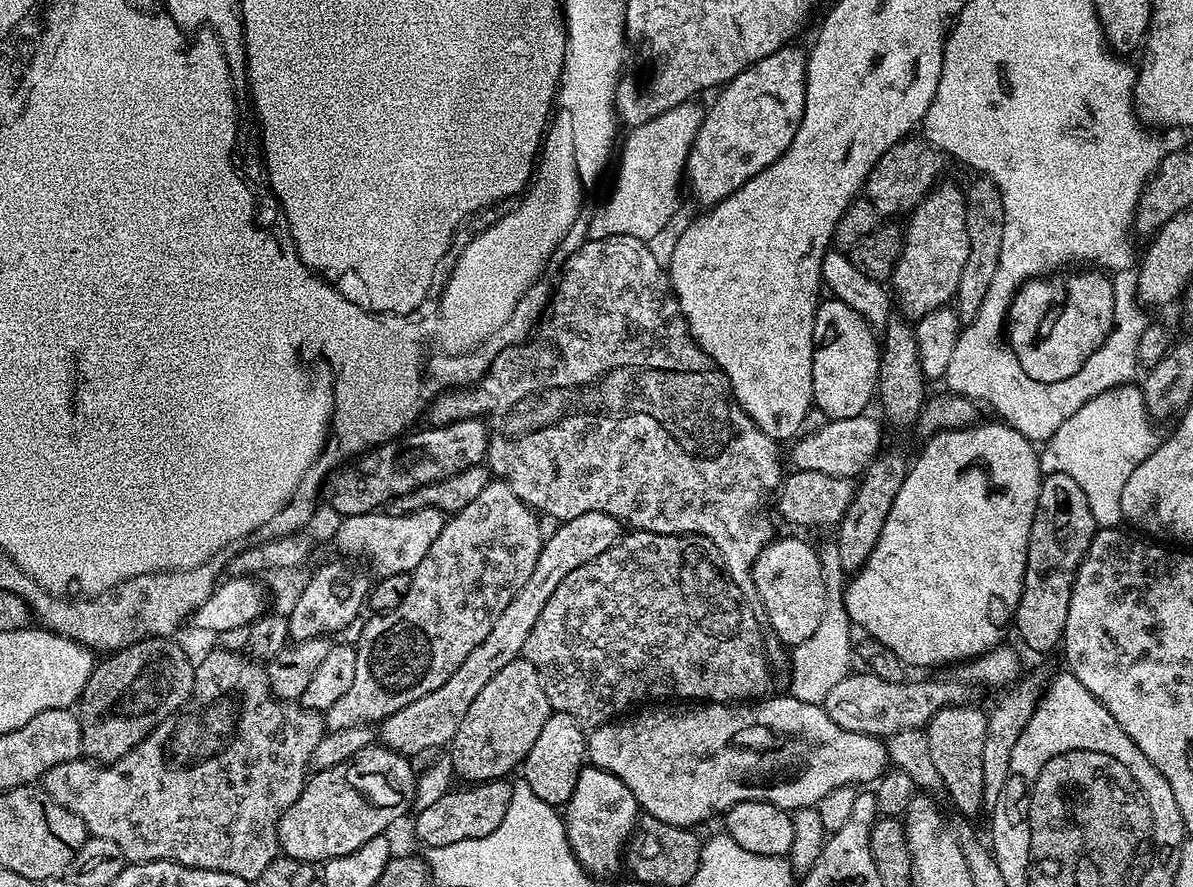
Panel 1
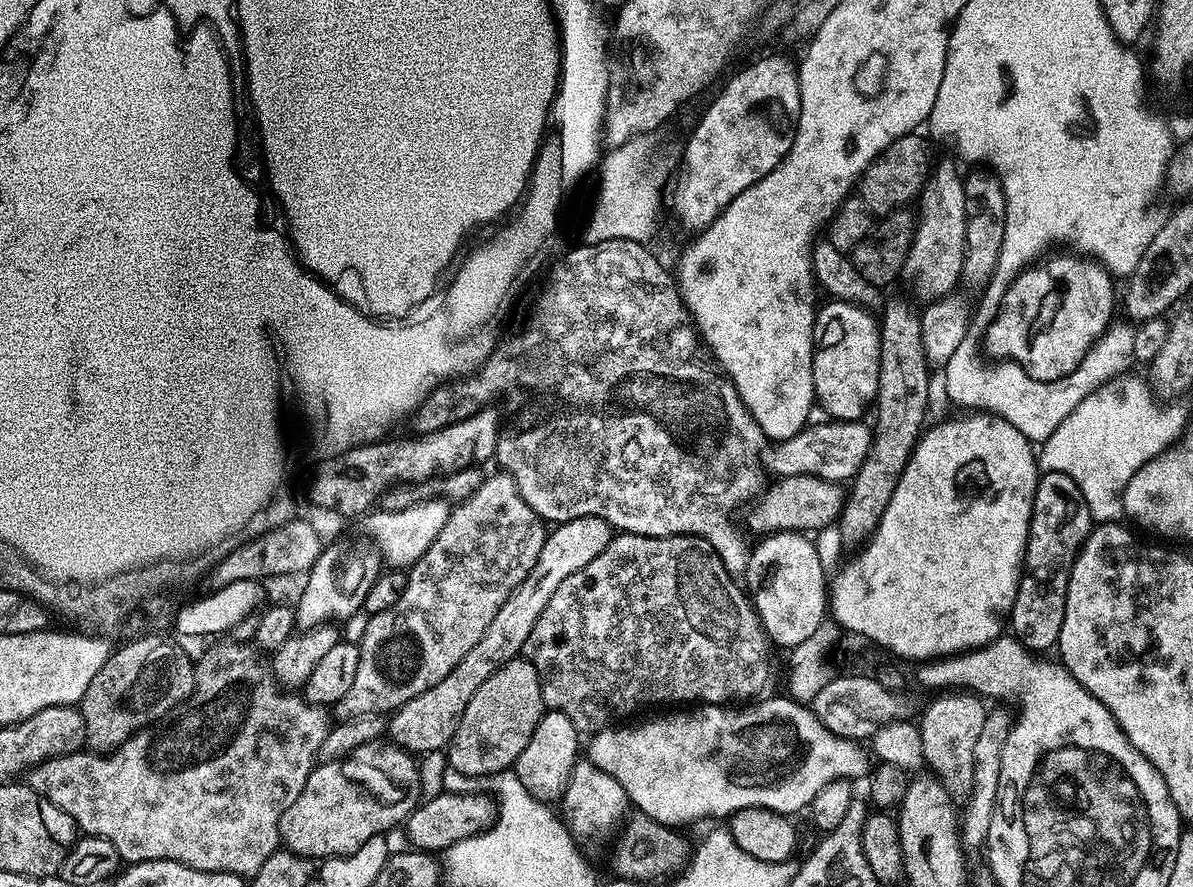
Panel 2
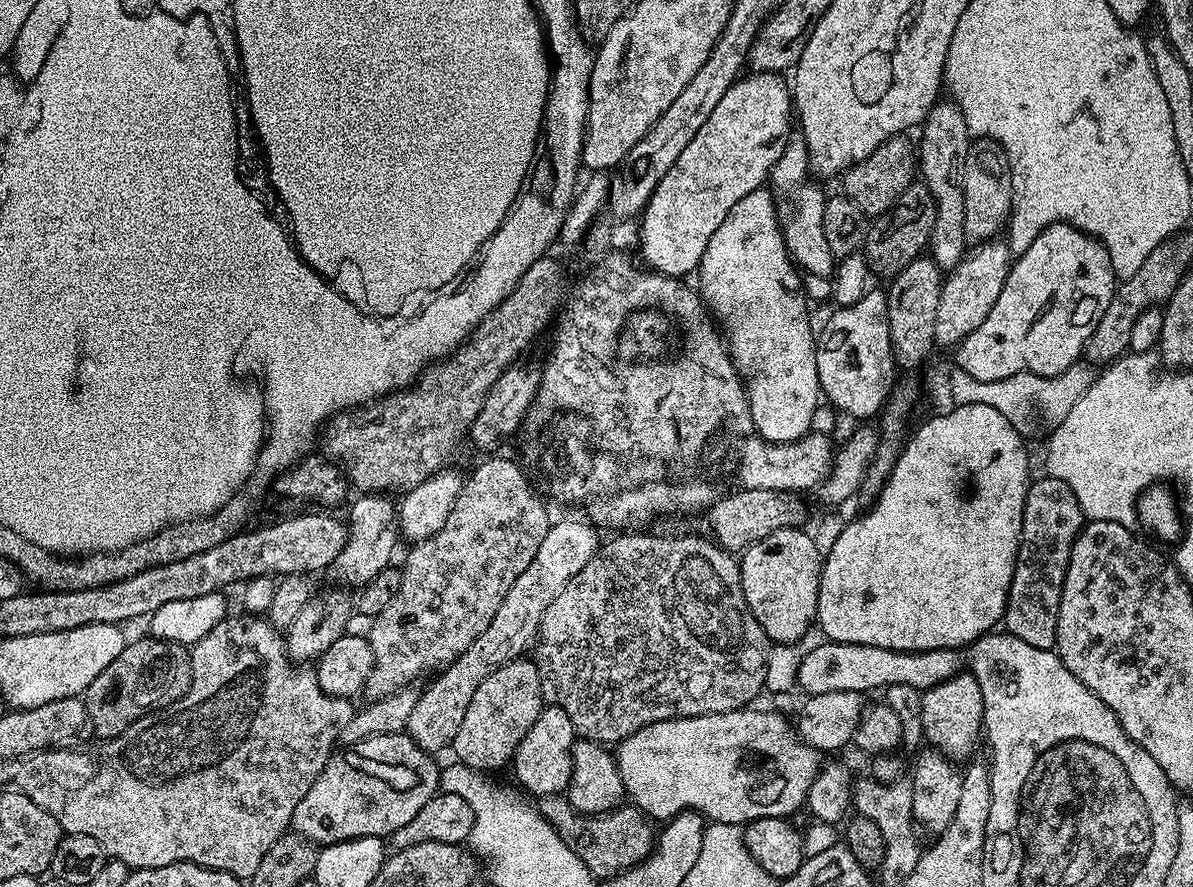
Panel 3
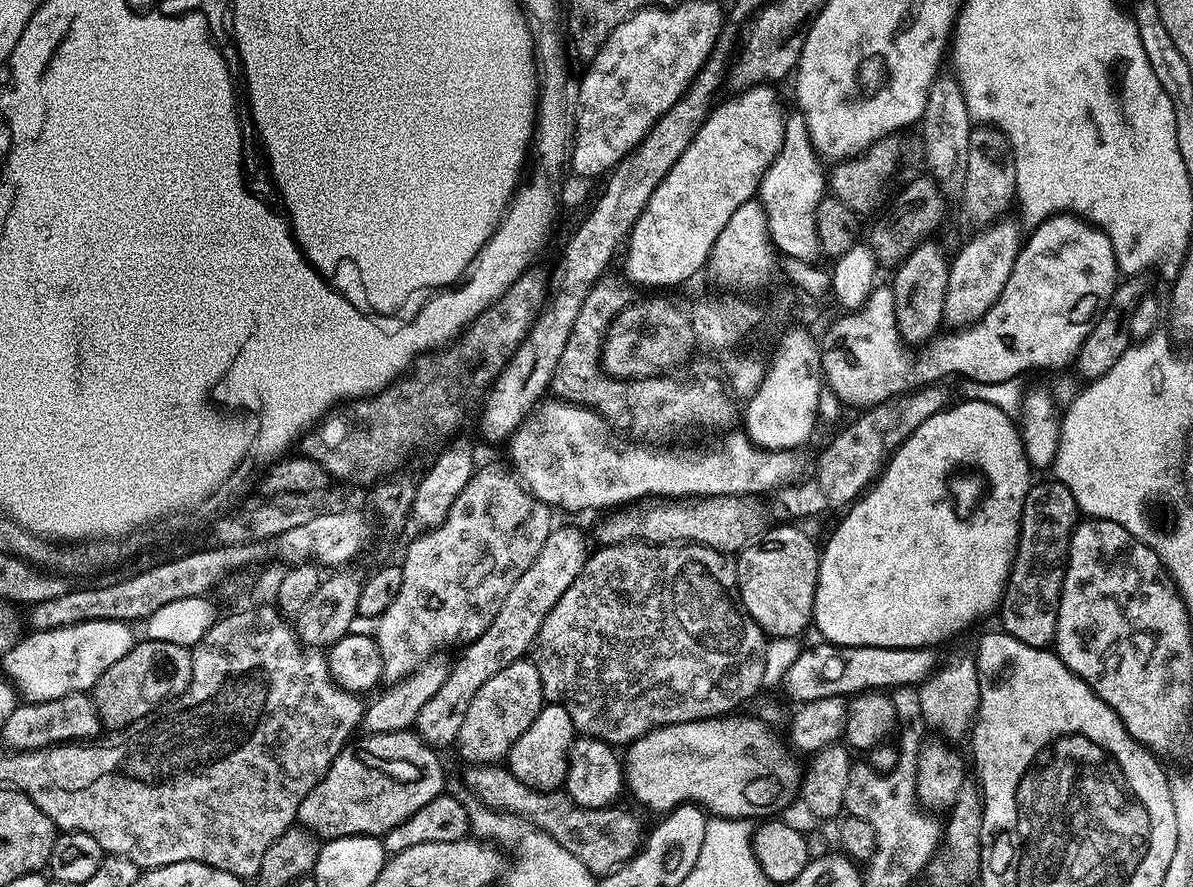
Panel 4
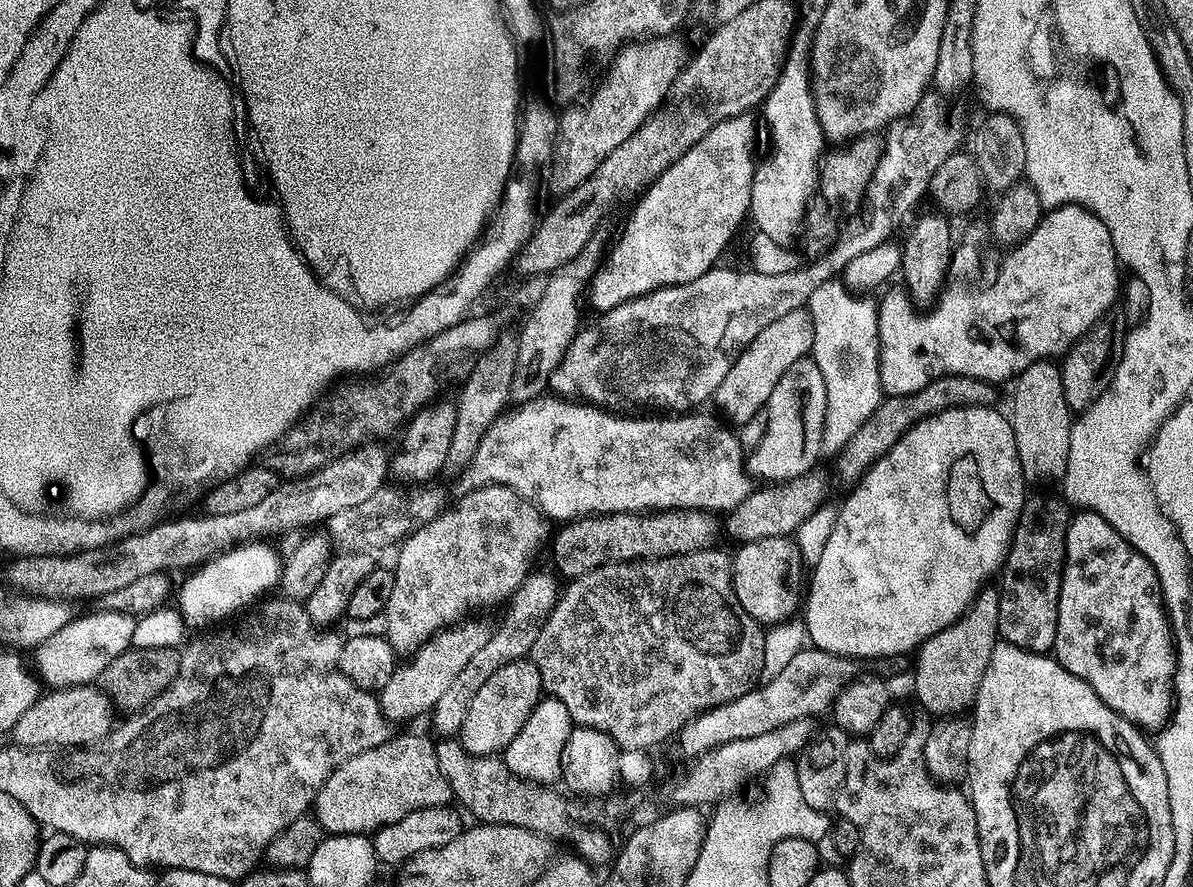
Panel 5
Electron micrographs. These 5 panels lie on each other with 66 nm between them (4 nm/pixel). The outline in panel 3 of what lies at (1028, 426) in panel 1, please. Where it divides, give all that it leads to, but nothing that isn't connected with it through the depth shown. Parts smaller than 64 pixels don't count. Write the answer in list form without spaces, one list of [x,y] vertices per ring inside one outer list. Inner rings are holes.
[[[1077,362],[1070,365],[1057,376],[1036,376],[1032,372],[1022,371],[1010,378],[990,382],[982,390],[980,404],[994,406],[1006,422],[1010,422],[1022,434],[1027,433],[1028,423],[1039,414],[1048,426],[1060,424],[1070,414],[1070,406],[1092,385],[1094,372],[1087,363]]]

